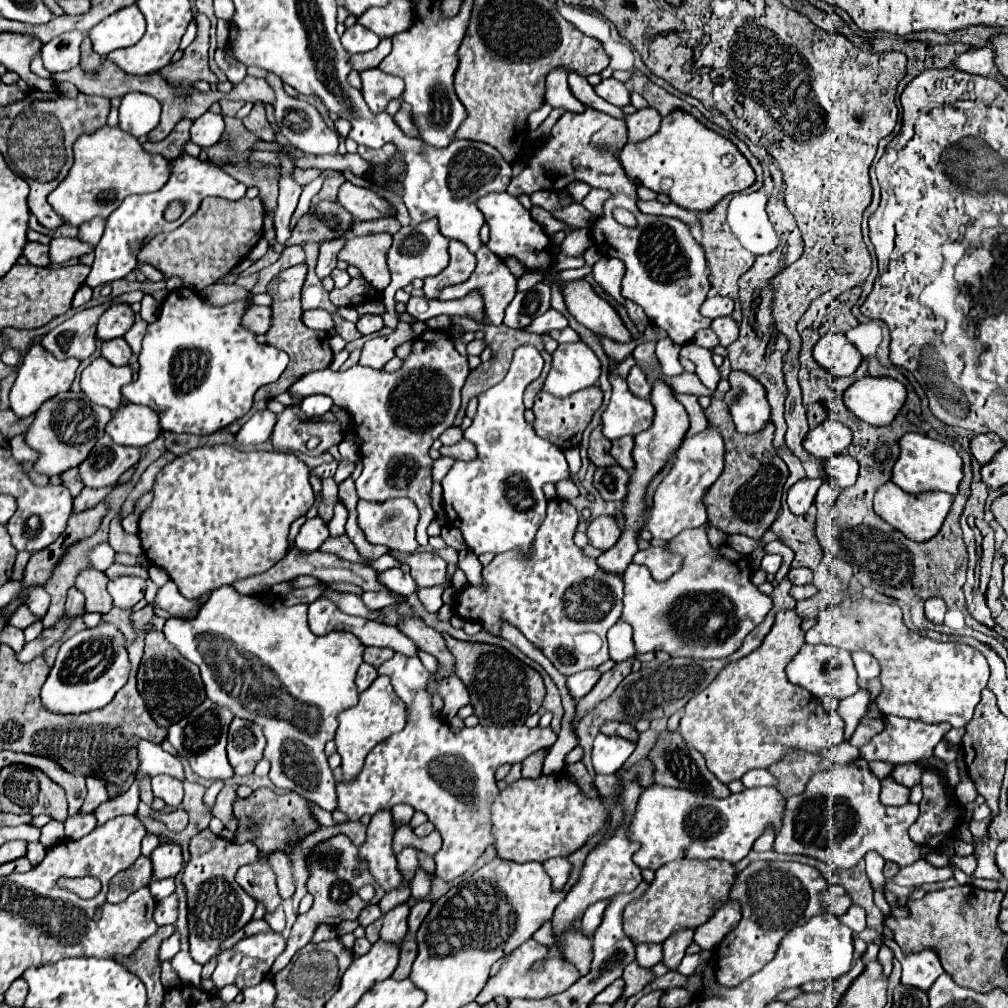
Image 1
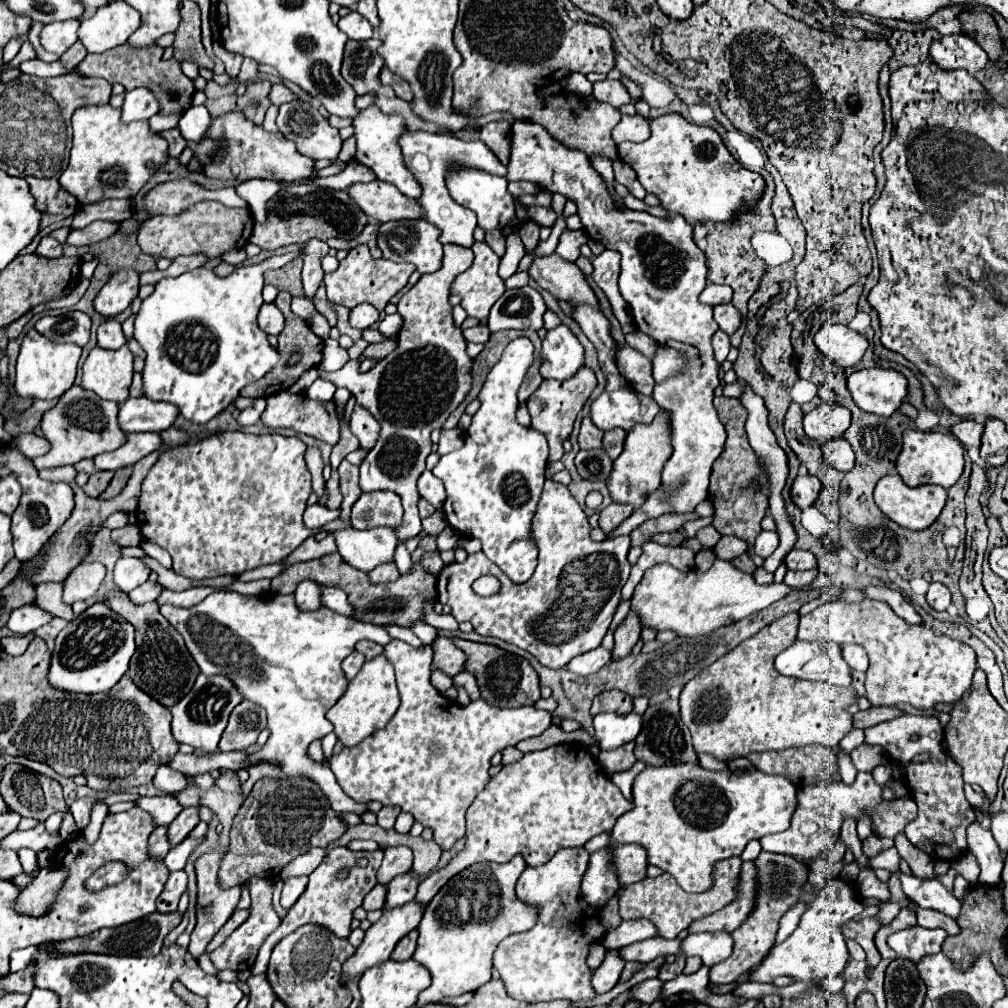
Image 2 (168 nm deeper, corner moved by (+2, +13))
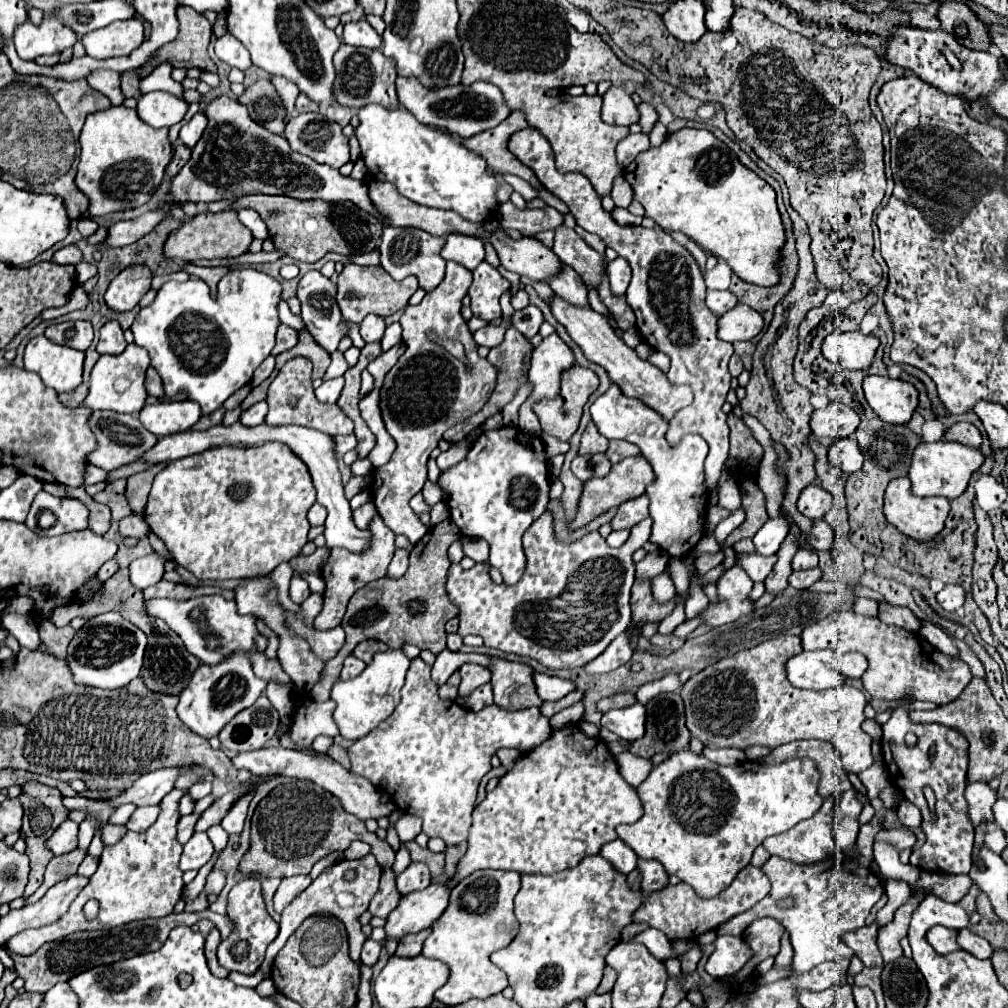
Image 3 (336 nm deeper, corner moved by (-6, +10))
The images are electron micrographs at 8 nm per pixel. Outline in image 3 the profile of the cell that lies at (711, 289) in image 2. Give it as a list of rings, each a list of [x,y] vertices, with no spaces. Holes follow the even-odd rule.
[[[708,290],[708,296],[706,296],[706,306],[716,314],[724,314],[728,310],[732,310],[734,306],[738,304],[736,296],[730,292],[730,290]]]

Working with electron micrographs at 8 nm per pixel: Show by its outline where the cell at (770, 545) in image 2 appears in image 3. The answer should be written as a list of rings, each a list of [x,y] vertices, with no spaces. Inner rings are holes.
[[[784,516],[768,518],[764,522],[764,526],[752,538],[756,552],[762,554],[762,556],[774,554],[780,548],[780,544],[784,542],[784,538],[788,536],[788,530],[790,530],[790,526],[788,526],[788,520]]]

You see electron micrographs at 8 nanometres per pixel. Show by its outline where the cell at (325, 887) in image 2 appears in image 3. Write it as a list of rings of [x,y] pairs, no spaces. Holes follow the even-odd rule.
[[[368,854],[368,856],[364,856],[364,858],[358,858],[358,860],[340,860],[340,862],[332,864],[328,870],[324,870],[306,890],[302,890],[302,892],[284,908],[282,918],[280,918],[280,932],[278,932],[278,936],[274,938],[274,942],[272,942],[272,944],[268,946],[268,950],[266,950],[266,958],[264,958],[262,970],[264,970],[264,972],[270,972],[272,962],[274,962],[274,956],[276,956],[278,950],[286,944],[288,936],[302,924],[304,918],[308,918],[308,916],[312,916],[312,914],[332,914],[332,916],[336,916],[338,920],[342,920],[344,926],[346,926],[346,932],[348,932],[350,958],[352,958],[354,962],[360,962],[360,950],[362,950],[362,944],[366,942],[368,936],[364,936],[358,918],[368,910],[368,902],[372,900],[372,896],[374,896],[376,890],[378,890],[380,874],[382,874],[382,868],[380,868],[380,864],[376,862],[376,858],[374,858],[372,854]],[[348,870],[354,870],[354,872],[356,872],[356,878],[354,878],[354,880],[344,880],[344,872],[348,872]]]

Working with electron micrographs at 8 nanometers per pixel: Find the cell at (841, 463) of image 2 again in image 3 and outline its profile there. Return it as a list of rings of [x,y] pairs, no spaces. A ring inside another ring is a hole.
[[[842,438],[842,440],[836,440],[832,446],[830,446],[830,464],[840,468],[842,472],[846,474],[852,474],[856,470],[860,470],[864,458],[860,454],[860,448],[856,446],[856,440],[854,438]]]

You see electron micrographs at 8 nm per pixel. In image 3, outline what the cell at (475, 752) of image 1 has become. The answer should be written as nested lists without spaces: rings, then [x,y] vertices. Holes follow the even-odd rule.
[[[422,658],[412,660],[406,684],[402,686],[402,700],[378,728],[374,728],[368,736],[356,740],[348,750],[352,760],[352,772],[368,778],[380,792],[386,792],[400,812],[408,812],[422,818],[422,832],[442,838],[448,846],[456,846],[468,838],[468,830],[472,824],[472,810],[478,796],[478,786],[482,776],[492,768],[490,758],[500,748],[514,750],[532,750],[544,738],[550,736],[550,720],[540,714],[538,708],[526,710],[502,710],[500,706],[486,706],[480,712],[466,710],[454,700],[442,700],[438,696],[438,686],[430,678],[430,666],[422,662]]]

